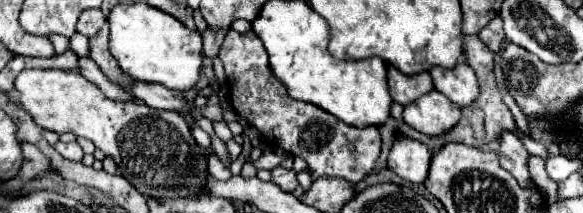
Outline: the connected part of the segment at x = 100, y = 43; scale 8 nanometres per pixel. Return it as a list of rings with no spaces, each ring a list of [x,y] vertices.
[[[107,22],[103,24],[103,28],[95,36],[89,38],[89,58],[97,62],[97,66],[103,70],[103,74],[113,84],[117,84],[127,94],[131,94],[133,80],[119,68],[119,64],[113,60],[113,56],[109,52],[109,24]]]

